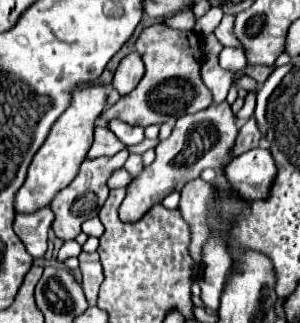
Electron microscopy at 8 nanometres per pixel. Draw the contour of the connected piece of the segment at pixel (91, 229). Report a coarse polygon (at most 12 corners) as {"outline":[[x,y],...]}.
{"outline":[[98,217],[84,221],[82,231],[88,237],[102,235],[102,223]]}

